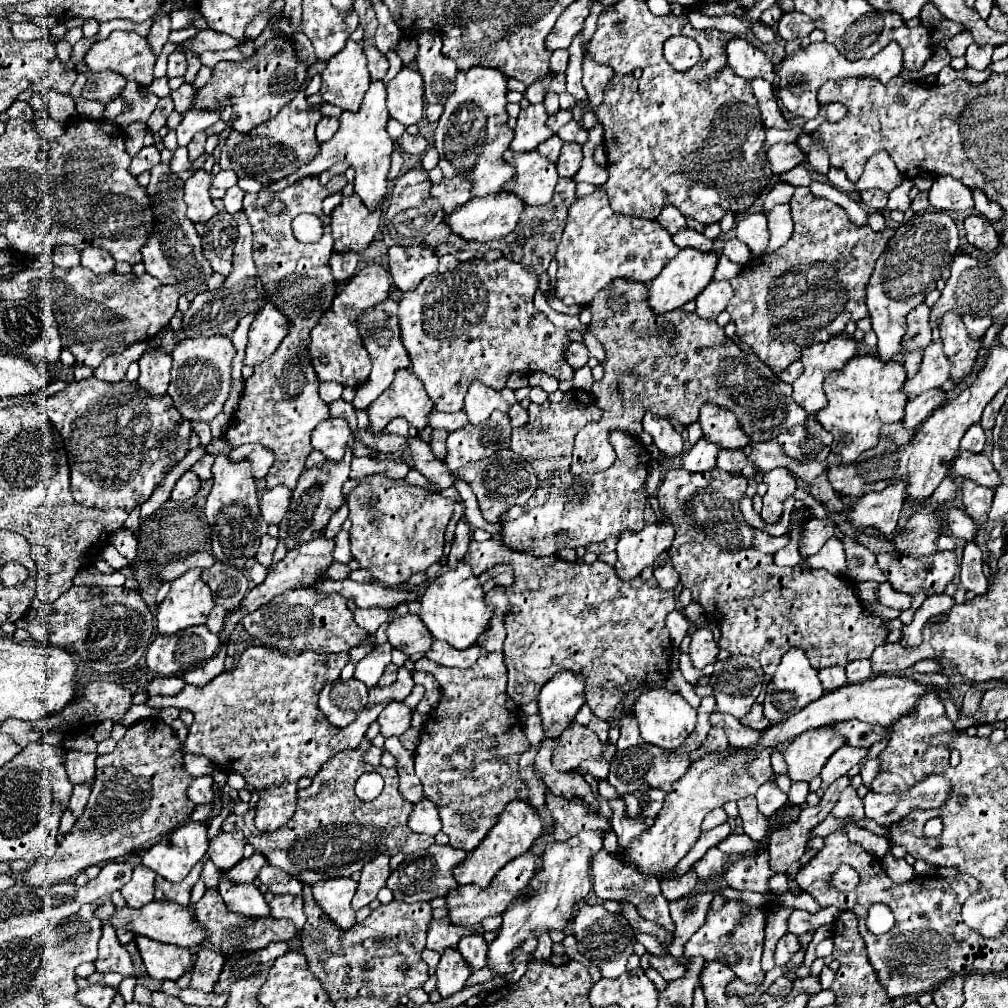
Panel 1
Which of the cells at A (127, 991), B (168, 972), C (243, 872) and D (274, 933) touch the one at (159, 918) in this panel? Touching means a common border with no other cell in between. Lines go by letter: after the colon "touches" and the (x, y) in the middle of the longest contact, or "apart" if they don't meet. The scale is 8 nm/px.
A: apart
B: touches (161, 942)
C: apart
D: touches (203, 928)

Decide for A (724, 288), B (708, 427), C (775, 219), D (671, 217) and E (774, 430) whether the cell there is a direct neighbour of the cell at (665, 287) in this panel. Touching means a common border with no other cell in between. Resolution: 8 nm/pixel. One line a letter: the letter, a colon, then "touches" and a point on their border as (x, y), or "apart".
A: touches (704, 288)
B: apart
C: apart
D: apart
E: touches (653, 309)

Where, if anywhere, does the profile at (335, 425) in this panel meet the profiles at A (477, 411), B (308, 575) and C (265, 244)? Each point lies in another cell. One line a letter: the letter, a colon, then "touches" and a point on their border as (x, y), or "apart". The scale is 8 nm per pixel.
A: apart
B: apart
C: touches (313, 431)

